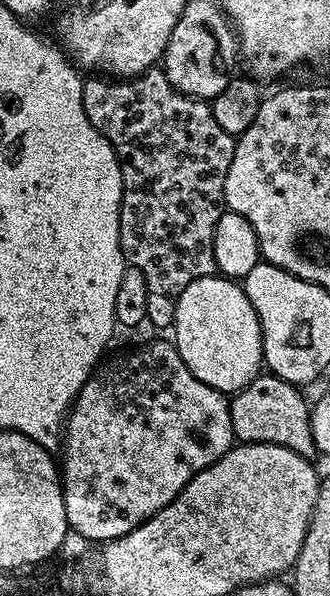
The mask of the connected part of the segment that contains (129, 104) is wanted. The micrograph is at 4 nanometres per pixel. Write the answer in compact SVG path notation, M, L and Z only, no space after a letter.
M160 66L149 68L142 75L122 78L114 81L109 77L89 77L83 82L83 109L87 113L87 121L107 137L107 141L115 149L117 158L121 160L121 176L123 177L123 197L121 198L121 224L119 233L121 234L121 252L125 255L125 262L130 267L137 267L143 277L147 277L147 320L150 324L154 323L157 327L172 328L177 299L191 285L191 281L202 279L208 275L218 274L215 265L215 253L213 252L213 227L219 221L225 194L223 185L227 177L227 169L231 165L233 156L234 136L223 131L219 122L215 121L213 108L204 99L193 99L190 95L184 95L182 91L177 91L171 85L164 70Z

